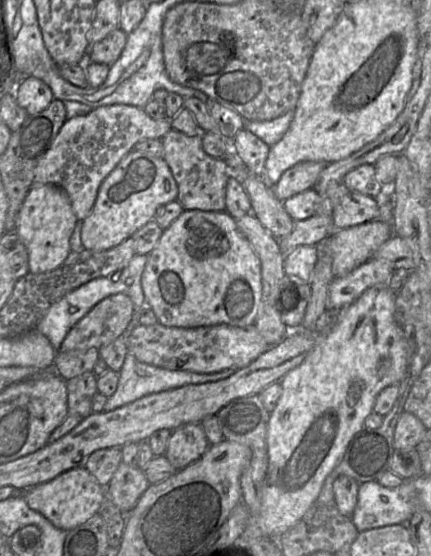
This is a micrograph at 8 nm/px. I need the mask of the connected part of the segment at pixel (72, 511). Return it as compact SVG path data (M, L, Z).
M79 466L31 488L26 493L25 500L32 510L42 514L55 527L70 531L99 513L104 491L105 487L92 474L84 466Z

